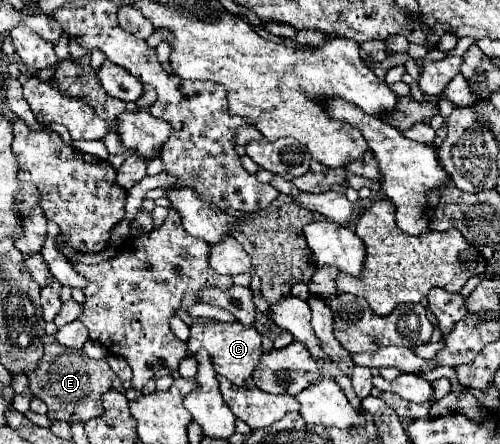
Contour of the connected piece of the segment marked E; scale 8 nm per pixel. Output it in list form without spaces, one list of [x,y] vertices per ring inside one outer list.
[[[42,336],[44,344],[44,358],[42,364],[34,372],[28,372],[30,388],[36,398],[40,398],[48,406],[48,416],[54,420],[68,420],[68,422],[88,422],[90,418],[98,418],[104,412],[102,394],[112,388],[114,372],[108,362],[92,360],[80,348],[62,346],[54,336]]]

